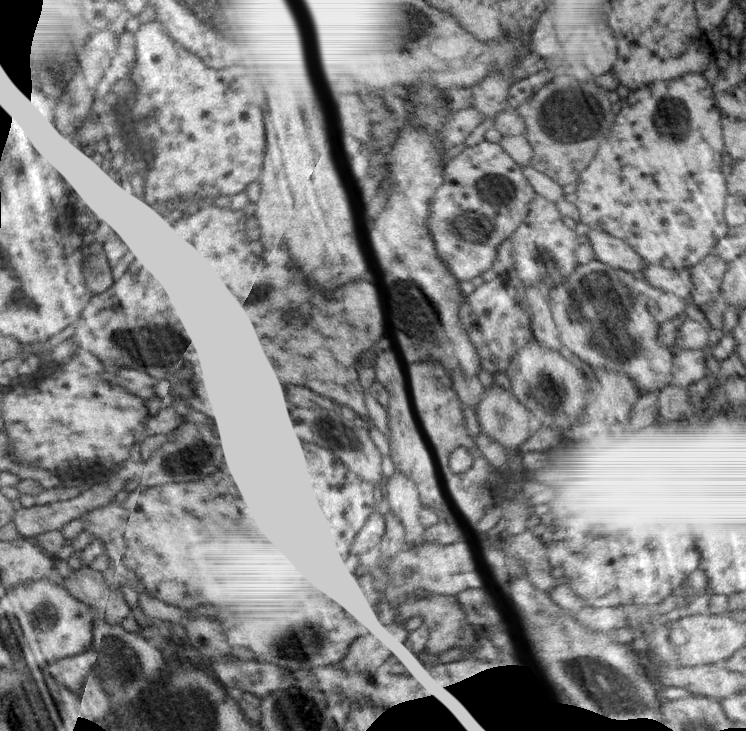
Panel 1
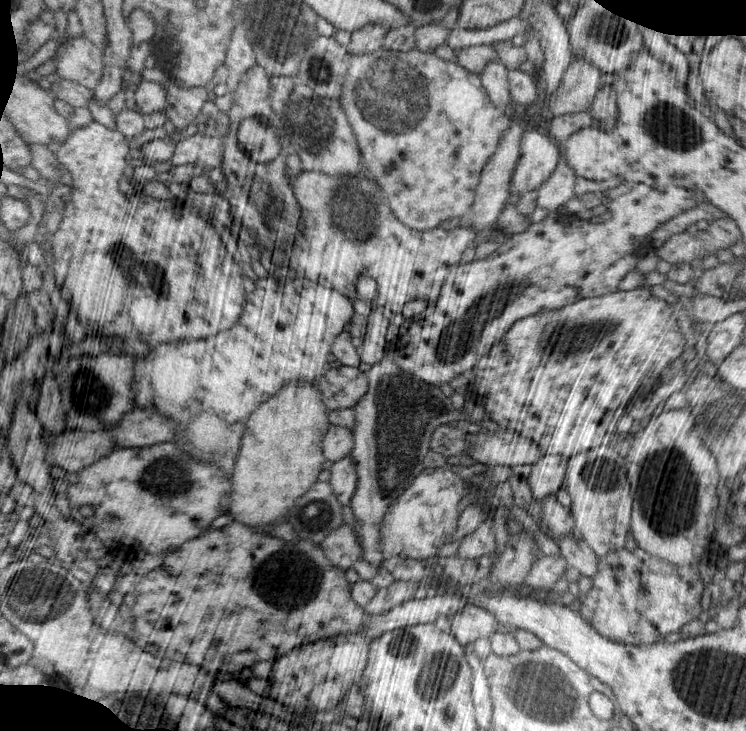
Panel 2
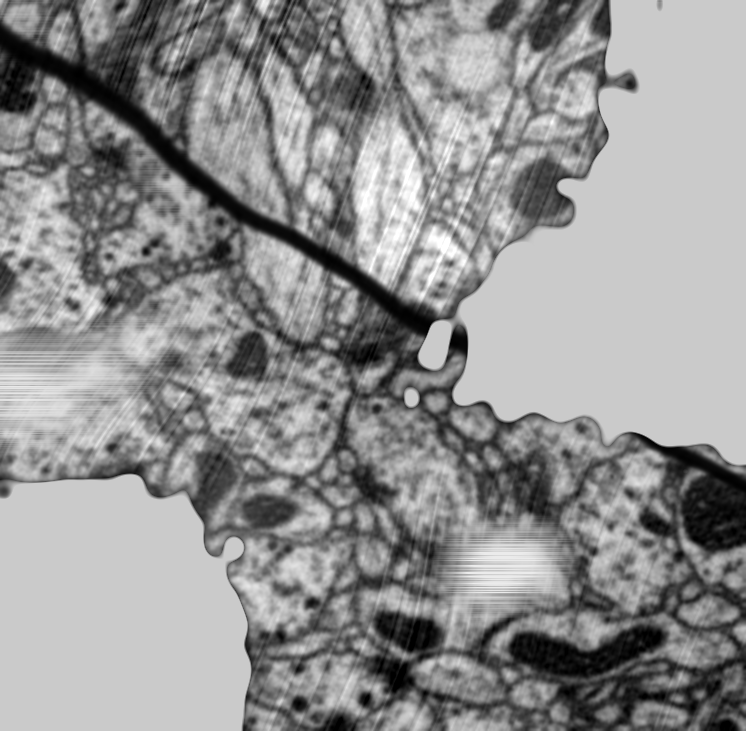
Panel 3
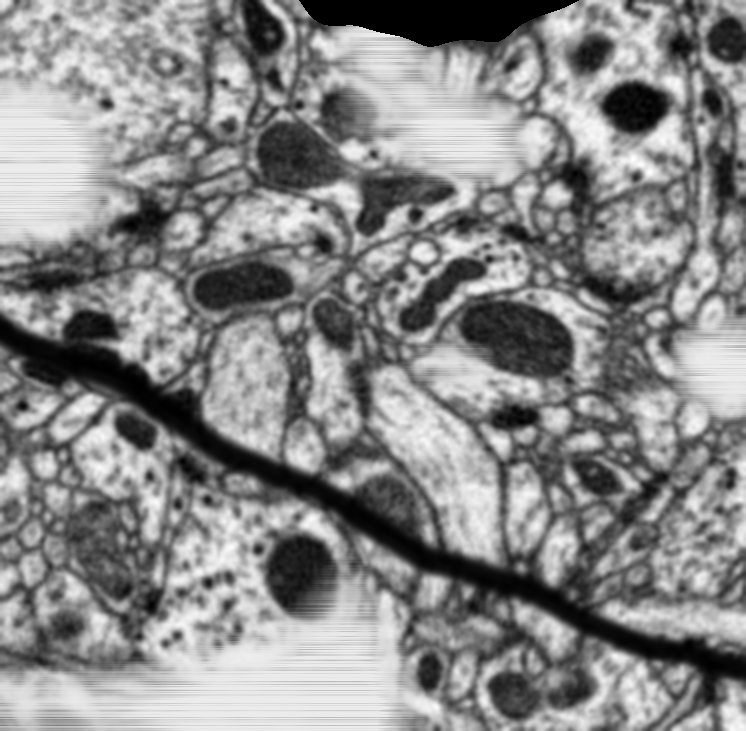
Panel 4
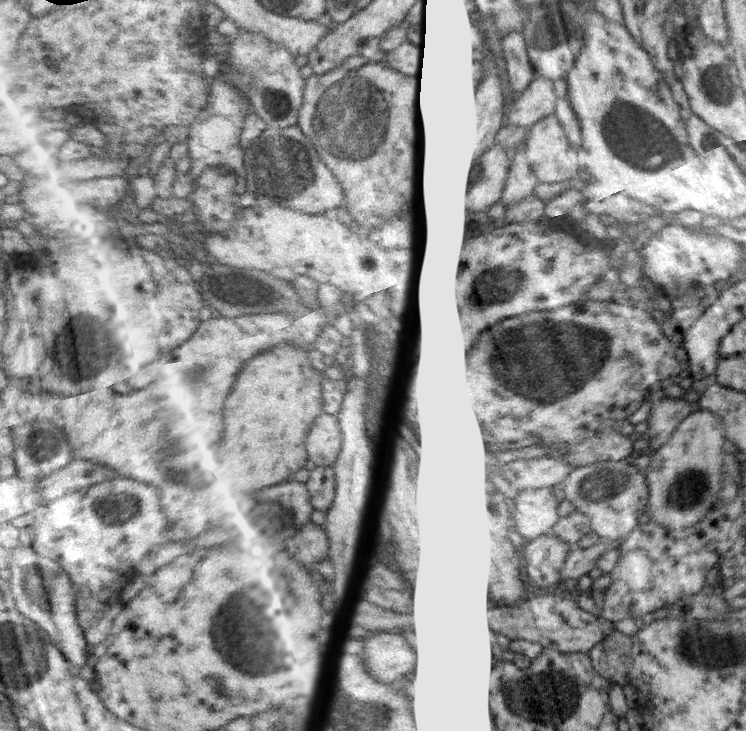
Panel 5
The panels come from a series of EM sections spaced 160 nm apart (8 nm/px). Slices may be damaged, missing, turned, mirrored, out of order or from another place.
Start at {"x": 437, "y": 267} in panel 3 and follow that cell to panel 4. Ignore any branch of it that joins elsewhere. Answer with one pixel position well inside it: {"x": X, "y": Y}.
{"x": 483, "y": 260}

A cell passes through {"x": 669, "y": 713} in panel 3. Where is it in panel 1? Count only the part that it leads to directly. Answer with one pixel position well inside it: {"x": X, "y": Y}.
{"x": 697, "y": 722}

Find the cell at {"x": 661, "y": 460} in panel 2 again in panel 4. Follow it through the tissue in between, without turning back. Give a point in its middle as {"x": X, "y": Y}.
{"x": 696, "y": 418}

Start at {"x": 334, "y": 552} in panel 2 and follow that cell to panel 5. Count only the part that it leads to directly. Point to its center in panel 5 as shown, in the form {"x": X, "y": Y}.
{"x": 312, "y": 545}

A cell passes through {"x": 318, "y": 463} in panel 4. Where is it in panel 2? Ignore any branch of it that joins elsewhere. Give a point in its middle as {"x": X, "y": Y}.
{"x": 339, "y": 442}

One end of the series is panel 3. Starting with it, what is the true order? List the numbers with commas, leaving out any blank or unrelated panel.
3, 1, 4, 5, 2

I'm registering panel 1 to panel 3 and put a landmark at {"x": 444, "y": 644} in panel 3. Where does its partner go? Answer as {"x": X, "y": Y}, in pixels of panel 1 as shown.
{"x": 424, "y": 580}

